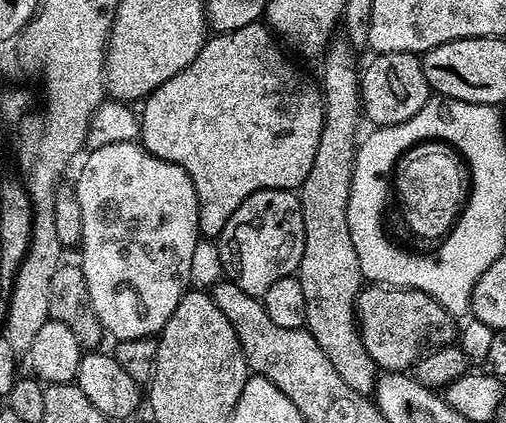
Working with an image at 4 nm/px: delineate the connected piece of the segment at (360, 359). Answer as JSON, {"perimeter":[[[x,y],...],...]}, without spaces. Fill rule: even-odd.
{"perimeter":[[[346,41],[332,42],[327,48],[327,54],[321,61],[323,66],[323,128],[321,141],[317,145],[317,157],[313,157],[313,169],[309,169],[309,177],[305,177],[303,186],[298,188],[299,204],[303,210],[305,225],[305,253],[299,262],[297,277],[301,281],[301,290],[305,292],[307,306],[306,330],[321,345],[325,357],[333,361],[333,369],[341,373],[341,381],[349,385],[349,389],[360,391],[362,395],[370,396],[377,382],[377,368],[373,357],[369,355],[363,344],[363,336],[359,334],[357,322],[357,300],[359,292],[364,290],[365,280],[363,270],[357,261],[357,249],[353,249],[353,237],[349,233],[347,210],[351,196],[351,178],[355,172],[355,152],[359,135],[359,119],[364,118],[363,103],[359,99],[360,68],[355,68],[355,55],[350,43]]]}

